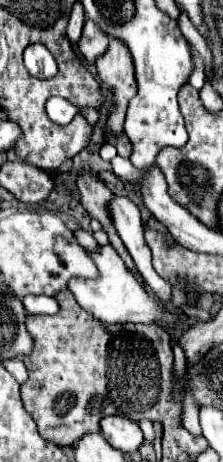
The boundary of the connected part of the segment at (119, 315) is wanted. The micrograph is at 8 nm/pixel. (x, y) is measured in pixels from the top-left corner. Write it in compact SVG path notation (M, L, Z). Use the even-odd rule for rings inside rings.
M111 244L101 246L101 250L95 254L91 252L97 268L99 268L99 278L97 280L69 280L69 290L77 298L77 302L91 312L97 320L105 324L125 324L125 322L141 322L141 324L151 324L151 322L163 322L165 326L177 328L183 322L183 316L177 314L175 310L171 312L165 304L159 304L155 296L151 296L151 290L143 286L137 276L125 268L121 256L111 248Z

